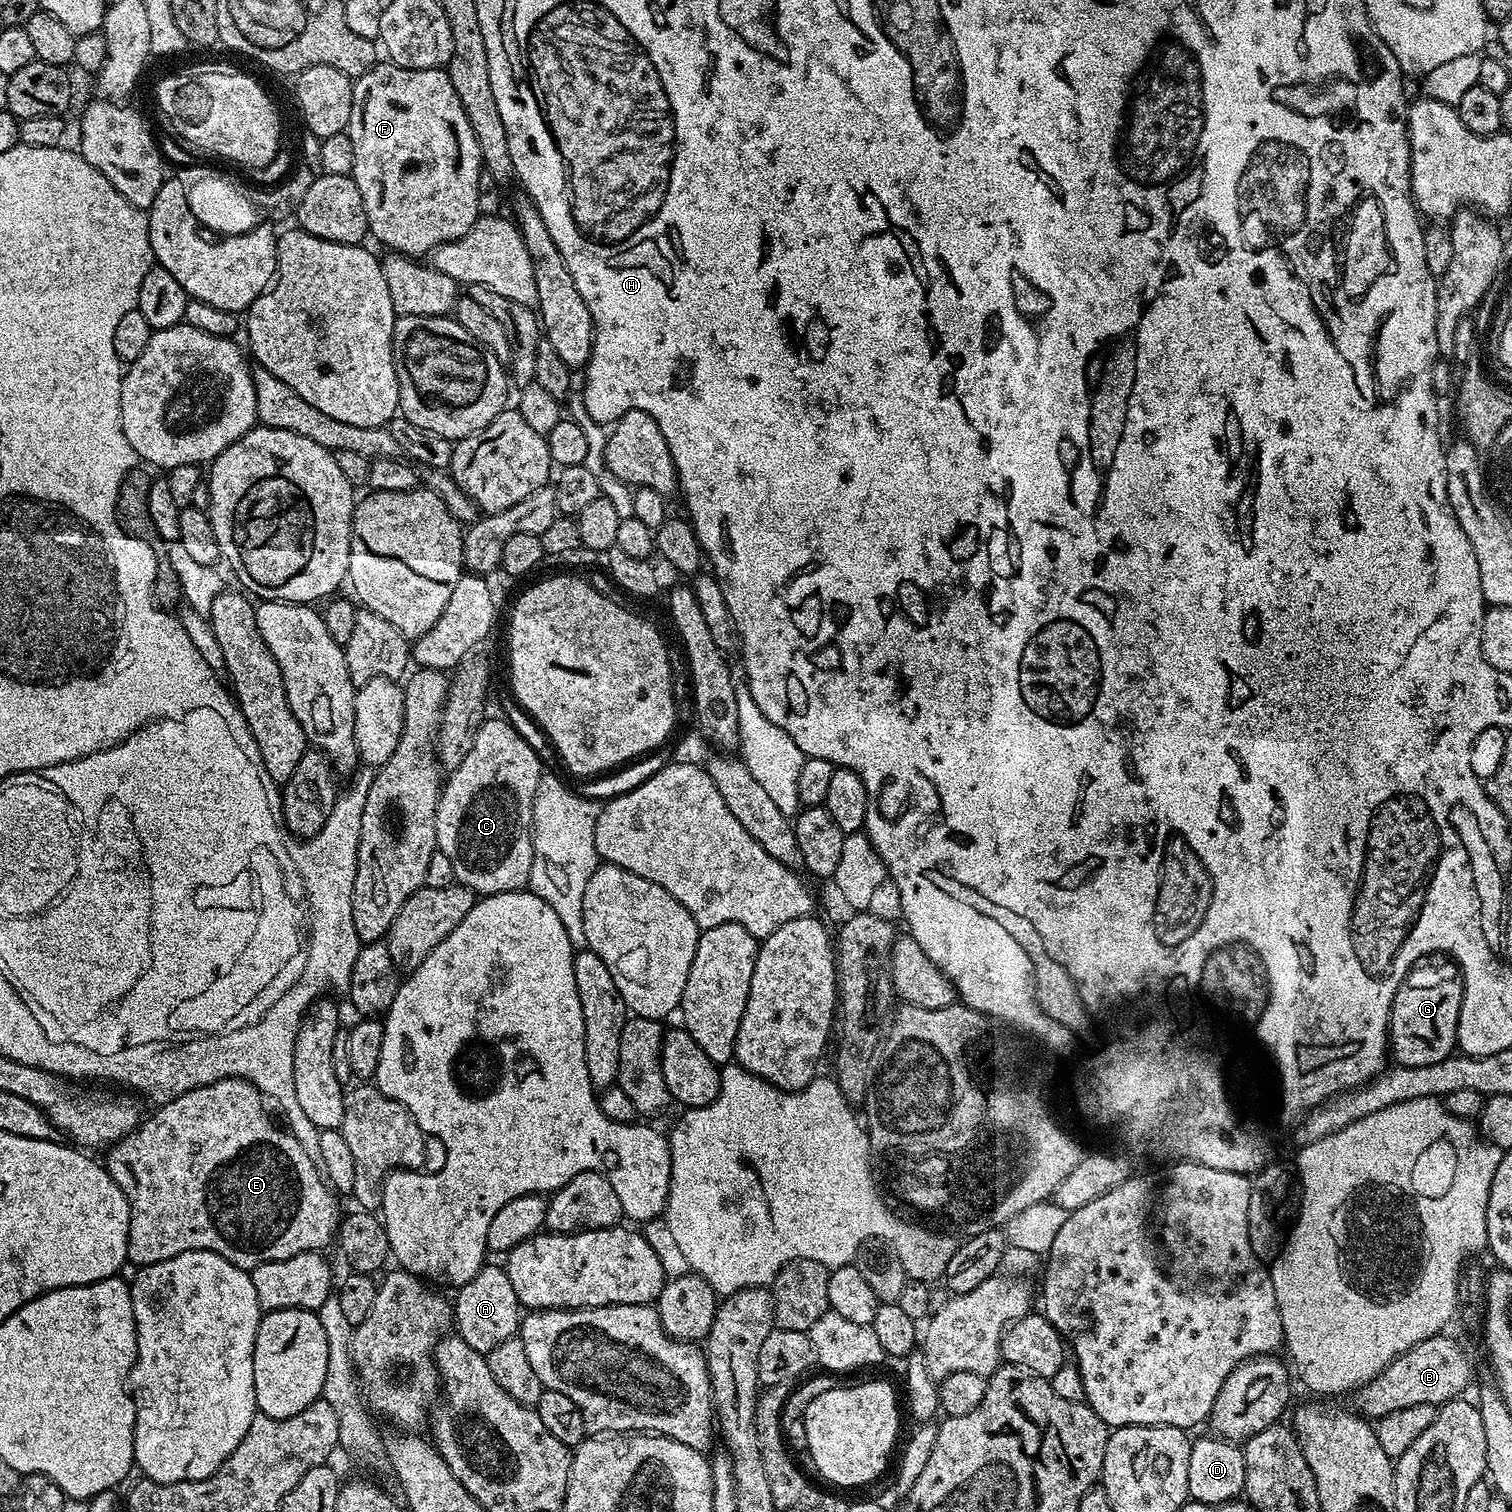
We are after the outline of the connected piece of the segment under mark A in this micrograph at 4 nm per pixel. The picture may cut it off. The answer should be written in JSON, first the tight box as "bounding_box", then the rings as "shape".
{"bounding_box":[454,1262,522,1354],"shape":[[[492,1262],[485,1263],[478,1274],[470,1278],[470,1282],[459,1285],[457,1292],[460,1293],[454,1299],[454,1328],[466,1346],[486,1354],[517,1335],[522,1319],[522,1305],[503,1267],[495,1268]]]}

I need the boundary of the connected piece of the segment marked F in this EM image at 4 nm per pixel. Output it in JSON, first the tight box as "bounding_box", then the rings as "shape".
{"bounding_box":[346,62,482,258],"shape":[[[380,62],[366,74],[355,77],[352,86],[350,122],[346,131],[350,142],[354,142],[354,170],[351,177],[358,186],[358,194],[362,194],[362,206],[366,206],[369,233],[373,237],[376,235],[388,250],[413,258],[424,258],[435,252],[437,248],[441,248],[443,244],[460,240],[470,230],[470,226],[474,226],[477,216],[480,215],[478,180],[482,161],[476,135],[474,130],[470,130],[470,118],[466,118],[466,110],[462,110],[462,102],[458,102],[458,94],[454,94],[454,86],[450,86],[450,78],[443,67],[404,69],[391,62]]]}

